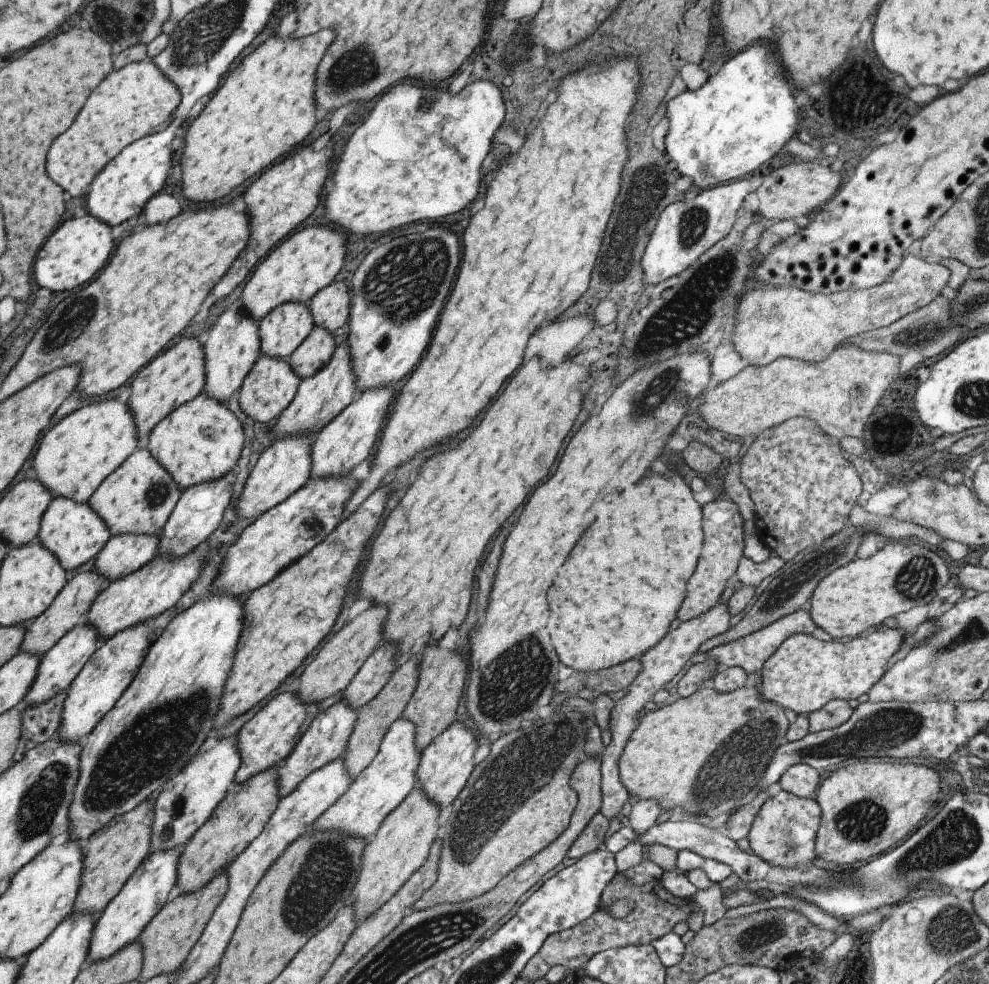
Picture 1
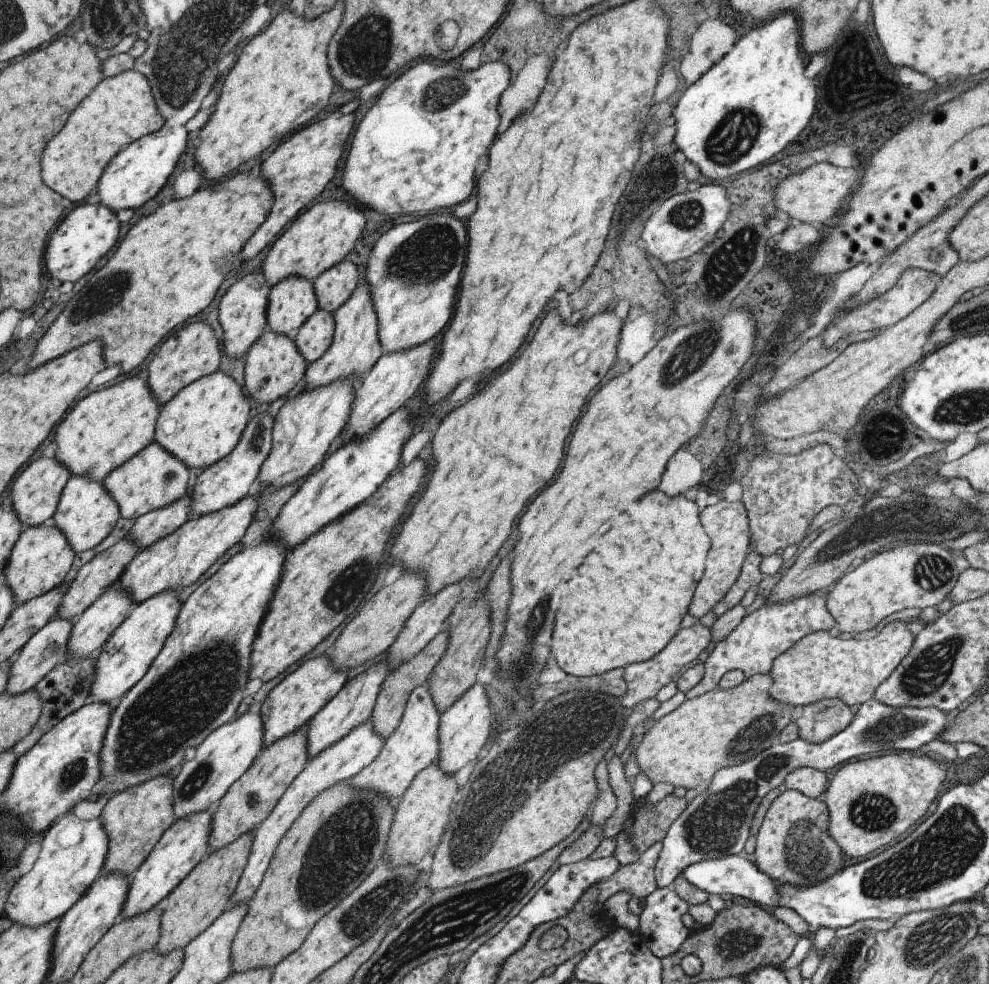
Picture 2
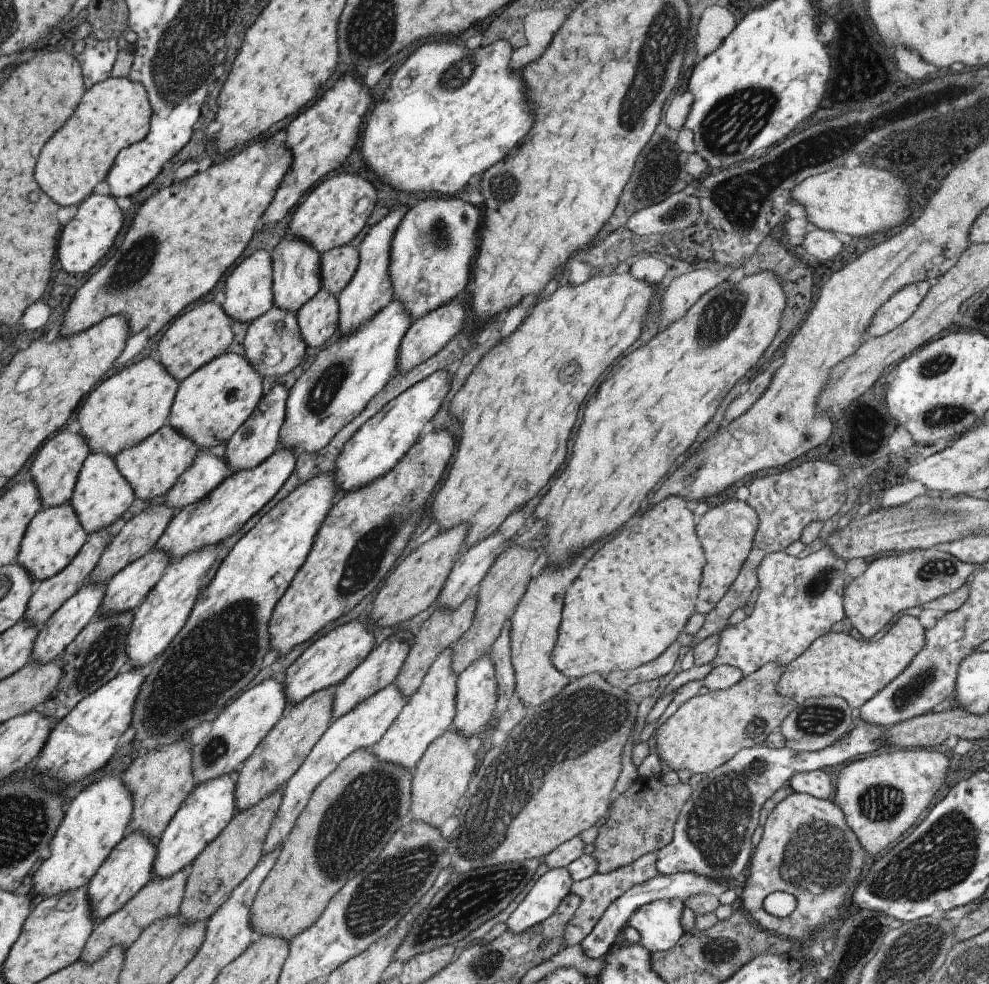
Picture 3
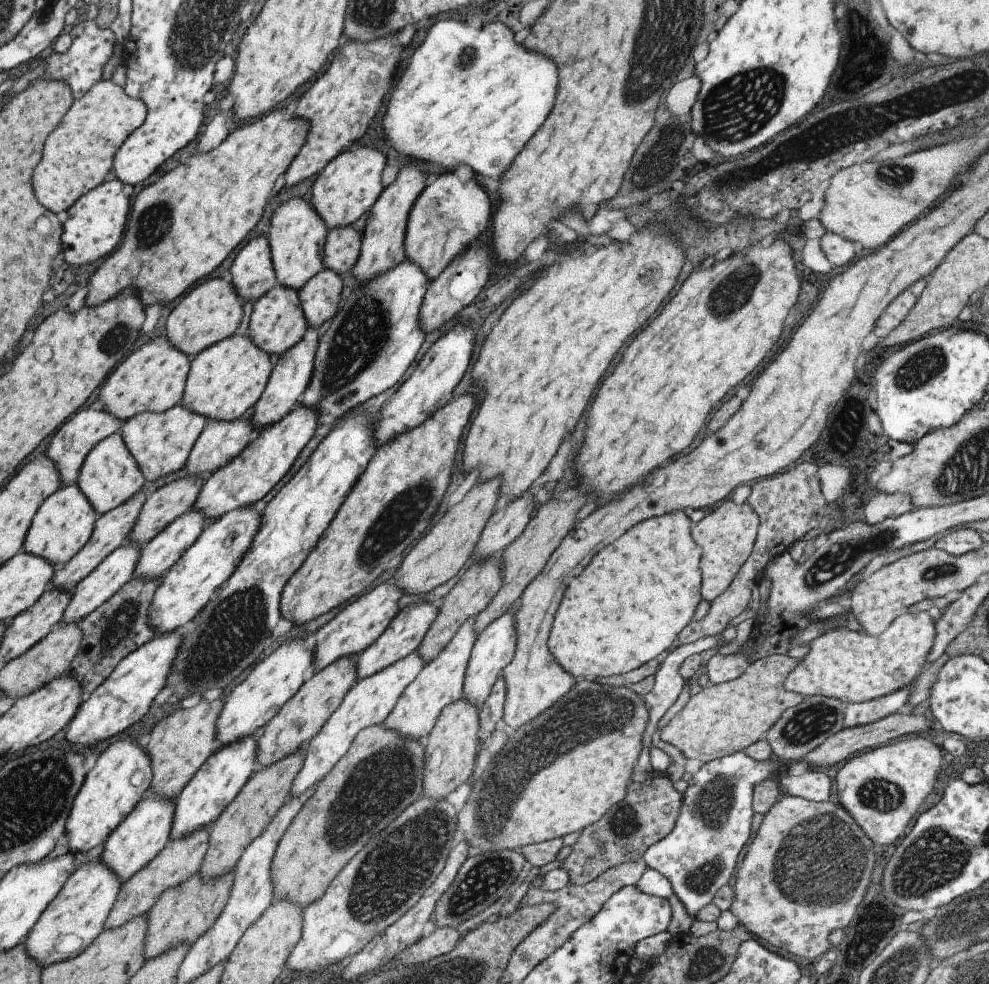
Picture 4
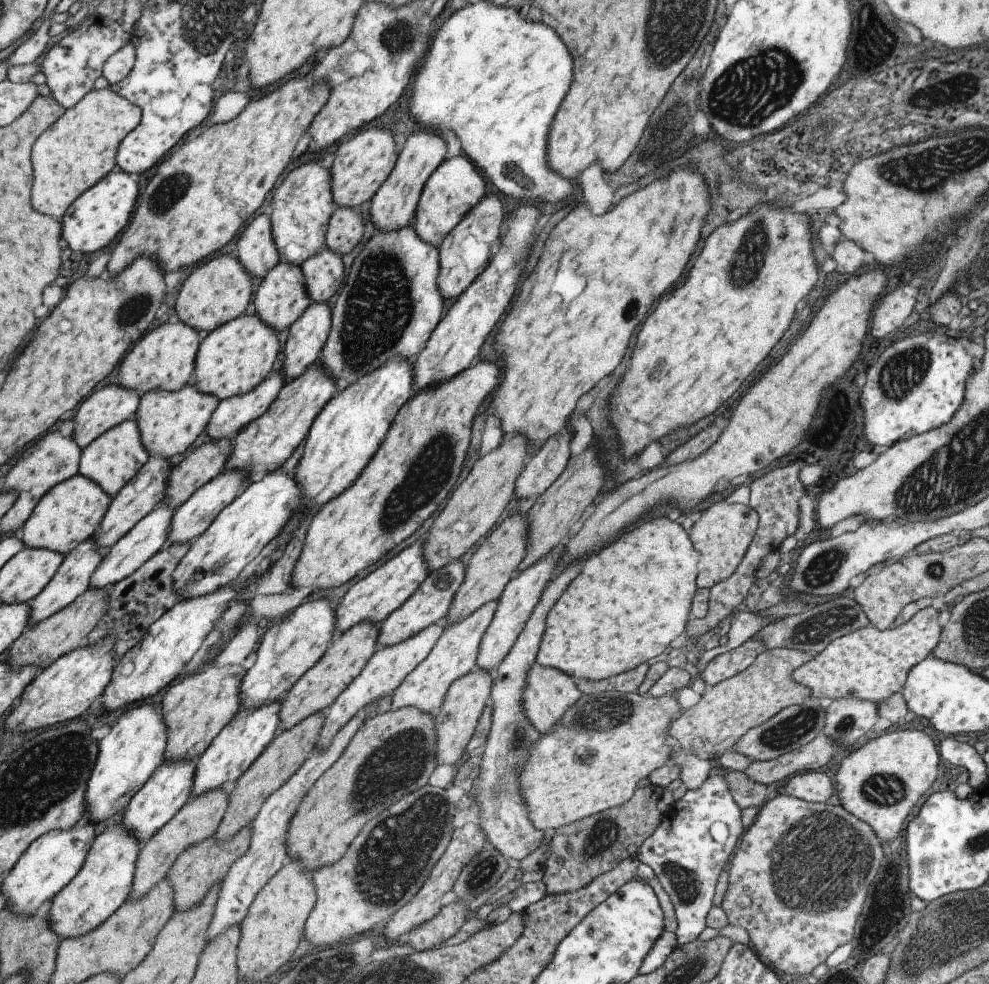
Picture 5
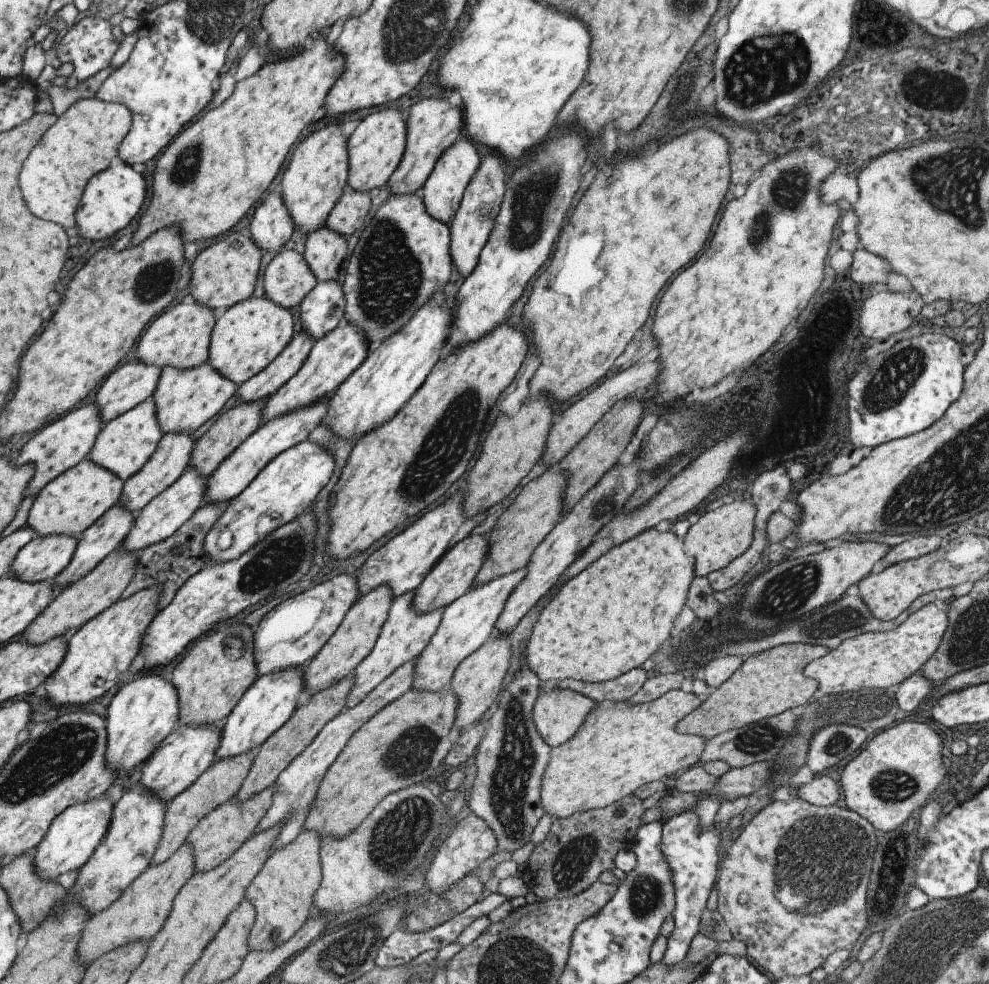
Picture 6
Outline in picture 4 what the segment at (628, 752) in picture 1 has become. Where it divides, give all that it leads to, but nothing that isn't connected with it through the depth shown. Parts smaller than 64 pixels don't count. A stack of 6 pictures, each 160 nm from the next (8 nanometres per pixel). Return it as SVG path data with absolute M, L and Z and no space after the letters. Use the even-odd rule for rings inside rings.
M767 655L747 665L745 672L736 679L710 685L692 695L680 709L660 730L660 739L671 746L675 746L685 757L709 762L737 751L748 751L750 746L757 742L775 724L781 713L789 707L800 703L803 697L799 693L790 693L783 688L783 681L790 670L798 662L785 655Z

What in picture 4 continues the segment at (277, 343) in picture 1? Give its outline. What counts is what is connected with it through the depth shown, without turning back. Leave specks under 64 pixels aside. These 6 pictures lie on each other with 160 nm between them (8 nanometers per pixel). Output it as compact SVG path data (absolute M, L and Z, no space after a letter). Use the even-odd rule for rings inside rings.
M291 198L279 206L270 220L267 242L277 284L297 292L314 274L323 270L323 247L328 228L303 198Z

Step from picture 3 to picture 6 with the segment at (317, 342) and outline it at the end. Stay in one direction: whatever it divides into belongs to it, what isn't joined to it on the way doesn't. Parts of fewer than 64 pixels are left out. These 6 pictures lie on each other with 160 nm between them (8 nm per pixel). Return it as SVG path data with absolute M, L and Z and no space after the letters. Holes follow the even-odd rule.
M321 226L319 230L307 234L301 256L309 264L309 270L317 278L316 282L337 279L341 262L347 256L346 238L327 226Z

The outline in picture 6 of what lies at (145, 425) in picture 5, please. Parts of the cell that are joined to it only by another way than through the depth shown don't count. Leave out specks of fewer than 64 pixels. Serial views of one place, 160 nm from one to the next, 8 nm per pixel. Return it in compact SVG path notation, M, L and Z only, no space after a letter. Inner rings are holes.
M207 362L192 369L162 368L150 396L156 406L156 421L162 436L165 433L187 435L197 430L225 406L236 387L229 379L214 371Z

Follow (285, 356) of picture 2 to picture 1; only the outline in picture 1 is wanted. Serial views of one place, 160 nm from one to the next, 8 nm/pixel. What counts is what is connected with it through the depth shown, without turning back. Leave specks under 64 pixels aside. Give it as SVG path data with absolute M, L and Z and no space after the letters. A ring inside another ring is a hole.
M261 354L237 390L239 408L253 422L269 422L289 406L299 381L300 378L289 368L286 360L272 359Z

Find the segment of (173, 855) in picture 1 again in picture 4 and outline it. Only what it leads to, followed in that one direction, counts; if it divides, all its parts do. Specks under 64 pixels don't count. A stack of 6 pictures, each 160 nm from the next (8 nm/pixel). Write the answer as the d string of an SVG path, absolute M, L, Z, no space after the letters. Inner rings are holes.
M250 735L237 742L225 745L211 753L197 772L189 779L183 790L174 798L174 813L171 819L170 840L187 837L193 831L208 828L237 796L251 774L257 770L256 738Z

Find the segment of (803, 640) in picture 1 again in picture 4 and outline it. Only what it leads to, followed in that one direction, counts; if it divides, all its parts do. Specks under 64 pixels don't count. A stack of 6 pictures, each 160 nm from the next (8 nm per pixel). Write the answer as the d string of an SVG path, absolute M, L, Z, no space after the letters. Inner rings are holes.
M925 611L905 612L897 616L891 624L877 636L865 632L853 632L845 626L827 631L804 644L807 653L783 681L783 688L790 693L799 693L803 698L819 695L840 700L845 703L862 703L895 692L898 688L912 682L927 664L926 654L934 639L934 622Z

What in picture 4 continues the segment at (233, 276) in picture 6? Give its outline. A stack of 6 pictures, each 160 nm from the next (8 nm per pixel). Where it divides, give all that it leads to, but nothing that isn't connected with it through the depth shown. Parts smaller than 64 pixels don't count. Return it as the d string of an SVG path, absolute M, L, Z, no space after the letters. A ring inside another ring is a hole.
M221 279L202 282L181 295L165 322L167 342L190 359L203 349L235 334L241 322L242 303L231 284Z

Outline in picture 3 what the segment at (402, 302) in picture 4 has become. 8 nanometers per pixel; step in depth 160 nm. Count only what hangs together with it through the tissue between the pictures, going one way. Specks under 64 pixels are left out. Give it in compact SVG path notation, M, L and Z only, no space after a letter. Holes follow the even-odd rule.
M391 298L368 323L347 335L335 336L318 352L313 363L289 388L284 404L284 421L278 437L282 448L318 453L371 397L393 378L401 337L411 324L404 303Z

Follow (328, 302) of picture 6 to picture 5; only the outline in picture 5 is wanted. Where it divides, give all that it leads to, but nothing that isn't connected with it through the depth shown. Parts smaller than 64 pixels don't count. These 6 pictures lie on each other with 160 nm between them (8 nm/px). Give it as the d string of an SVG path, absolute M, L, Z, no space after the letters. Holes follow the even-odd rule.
M311 303L288 328L280 367L285 383L312 367L323 348L331 324L326 303Z

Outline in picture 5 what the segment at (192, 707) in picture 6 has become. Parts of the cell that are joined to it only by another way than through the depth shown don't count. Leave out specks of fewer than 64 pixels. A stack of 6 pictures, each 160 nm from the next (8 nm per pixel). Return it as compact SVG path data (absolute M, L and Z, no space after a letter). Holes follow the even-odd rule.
M215 660L208 665L203 664L195 674L185 676L179 684L167 686L165 696L161 700L160 715L166 726L166 745L163 753L163 760L177 761L178 759L193 759L203 754L203 751L209 746L209 743L219 734L219 731L239 710L238 688L241 679L244 677L243 668L238 665L224 665L221 668L215 668Z

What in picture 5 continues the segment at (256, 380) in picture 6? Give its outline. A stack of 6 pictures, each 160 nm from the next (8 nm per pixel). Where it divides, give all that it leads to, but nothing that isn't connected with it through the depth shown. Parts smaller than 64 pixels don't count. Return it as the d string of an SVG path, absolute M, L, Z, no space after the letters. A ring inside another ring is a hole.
M281 370L273 372L269 378L261 381L253 390L248 393L236 395L217 403L216 409L213 410L212 415L209 417L204 431L207 436L217 441L218 439L231 439L235 436L245 425L248 425L252 420L259 418L267 408L270 402L274 401L279 389L285 384L282 378Z

